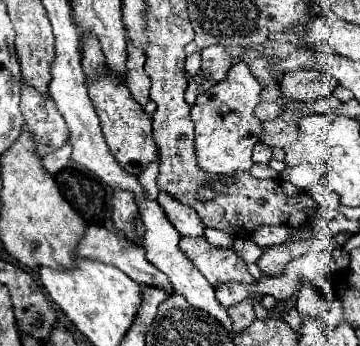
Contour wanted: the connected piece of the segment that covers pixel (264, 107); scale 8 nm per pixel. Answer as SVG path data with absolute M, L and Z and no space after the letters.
M260 102L256 106L256 112L254 114L256 114L256 118L260 118L261 122L265 122L276 118L280 114L280 110L282 110L280 102Z

